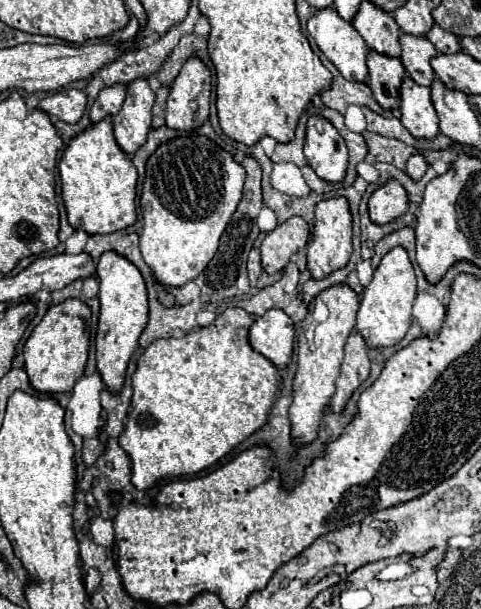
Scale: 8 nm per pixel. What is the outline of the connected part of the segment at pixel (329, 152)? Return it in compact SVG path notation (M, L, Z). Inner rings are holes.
M321 115L307 121L305 157L309 167L327 183L341 183L347 171L347 147L337 129Z

